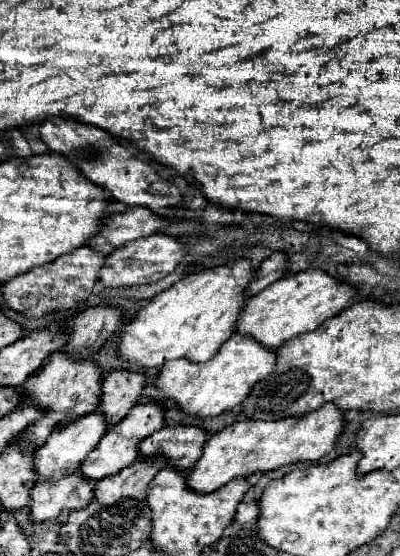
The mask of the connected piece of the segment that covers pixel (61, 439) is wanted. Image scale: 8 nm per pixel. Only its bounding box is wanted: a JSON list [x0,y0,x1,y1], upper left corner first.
[33,412,107,480]

